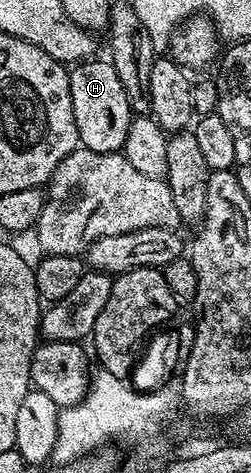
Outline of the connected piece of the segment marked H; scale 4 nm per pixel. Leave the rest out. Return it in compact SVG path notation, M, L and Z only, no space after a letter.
M96 61L78 62L69 69L70 104L74 104L74 124L78 124L78 136L83 149L115 154L124 149L134 111L126 96L126 88L122 88L122 80L118 80L118 72L114 72L111 61Z

